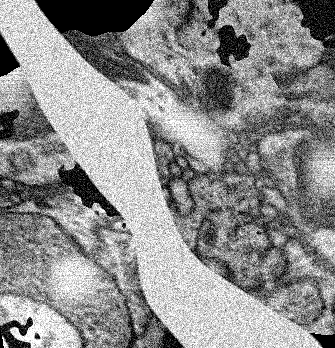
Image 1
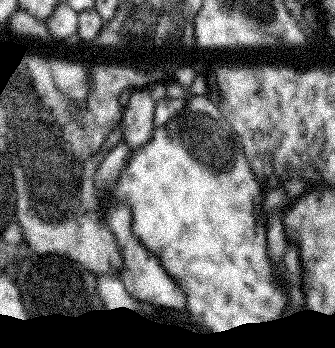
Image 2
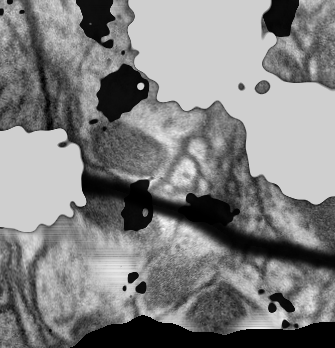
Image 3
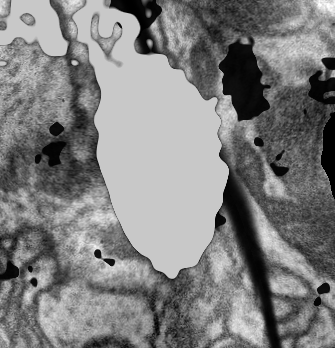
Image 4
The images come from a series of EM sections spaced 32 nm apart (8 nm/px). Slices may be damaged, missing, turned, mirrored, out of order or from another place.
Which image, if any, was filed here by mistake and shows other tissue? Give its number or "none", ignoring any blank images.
1

